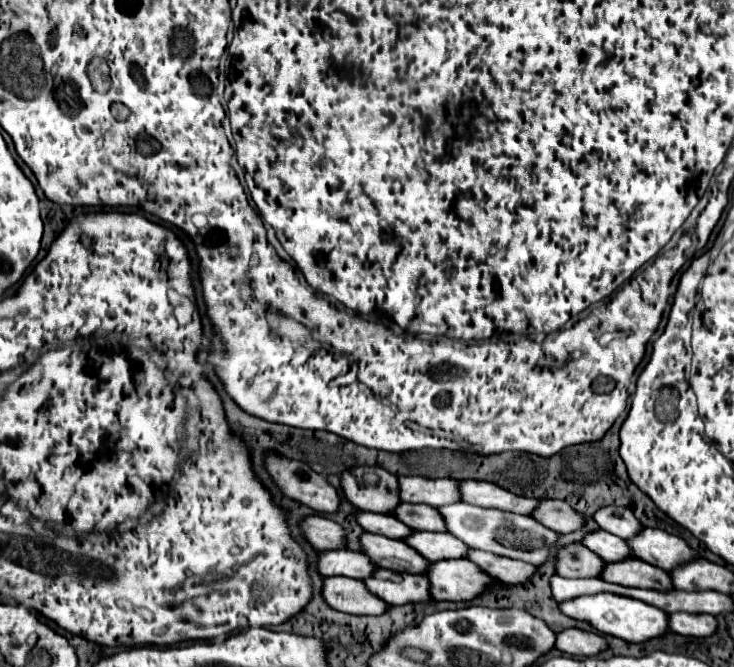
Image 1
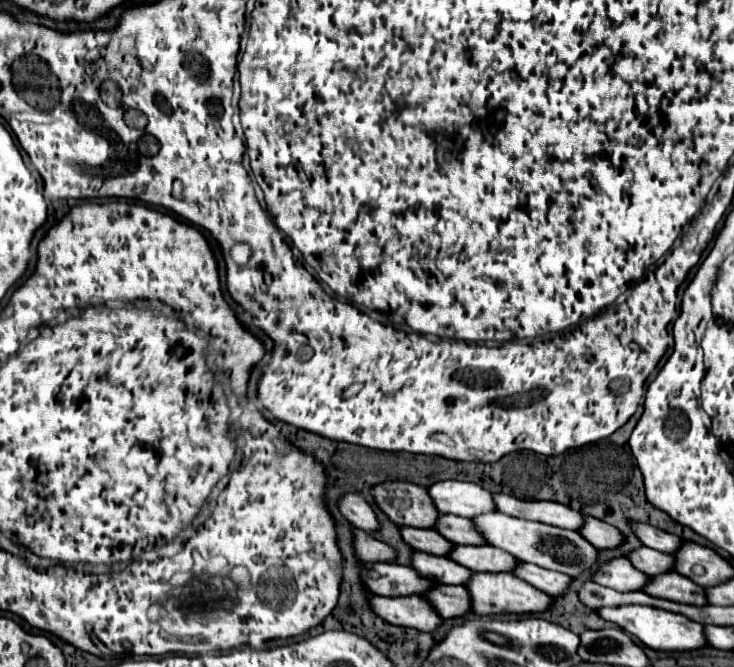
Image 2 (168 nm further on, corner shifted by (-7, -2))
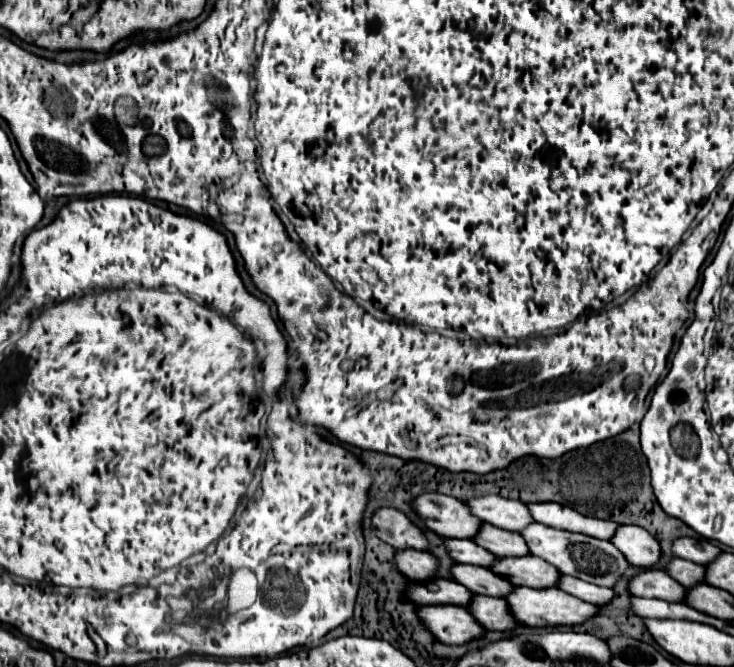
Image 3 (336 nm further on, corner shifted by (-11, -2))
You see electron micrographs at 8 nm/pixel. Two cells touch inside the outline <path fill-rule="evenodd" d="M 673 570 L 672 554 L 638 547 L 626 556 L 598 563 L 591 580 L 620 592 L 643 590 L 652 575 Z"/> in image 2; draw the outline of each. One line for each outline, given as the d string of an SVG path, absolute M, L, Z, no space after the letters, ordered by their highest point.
M638 547L627 553L626 558L636 570L645 573L650 578L668 570L673 570L672 554L661 553L649 547Z
M626 556L598 563L591 578L594 583L620 592L643 590L648 579L648 575L636 570Z

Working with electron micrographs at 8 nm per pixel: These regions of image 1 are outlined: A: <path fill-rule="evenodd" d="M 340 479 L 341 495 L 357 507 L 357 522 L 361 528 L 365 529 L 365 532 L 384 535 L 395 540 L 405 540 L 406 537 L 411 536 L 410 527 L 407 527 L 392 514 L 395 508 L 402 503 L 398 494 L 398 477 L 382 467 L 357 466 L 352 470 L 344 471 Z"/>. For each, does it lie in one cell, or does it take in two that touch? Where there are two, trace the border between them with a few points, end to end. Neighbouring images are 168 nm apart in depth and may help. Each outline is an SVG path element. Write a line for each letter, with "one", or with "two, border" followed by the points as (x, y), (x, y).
A: two, border (358, 510), (375, 512), (392, 514)

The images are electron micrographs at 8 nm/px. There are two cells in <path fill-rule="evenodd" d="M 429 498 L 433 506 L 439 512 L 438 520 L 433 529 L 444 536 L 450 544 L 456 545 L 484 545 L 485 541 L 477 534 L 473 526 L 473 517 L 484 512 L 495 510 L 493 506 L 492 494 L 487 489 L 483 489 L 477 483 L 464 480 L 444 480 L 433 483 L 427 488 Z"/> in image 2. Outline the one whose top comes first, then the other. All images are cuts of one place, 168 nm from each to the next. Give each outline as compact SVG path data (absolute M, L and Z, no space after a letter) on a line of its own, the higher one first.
M444 480L433 483L427 490L439 514L473 519L476 515L495 510L492 494L477 483L464 480Z
M439 514L433 529L444 536L450 544L484 545L485 541L477 534L472 519L458 515Z

